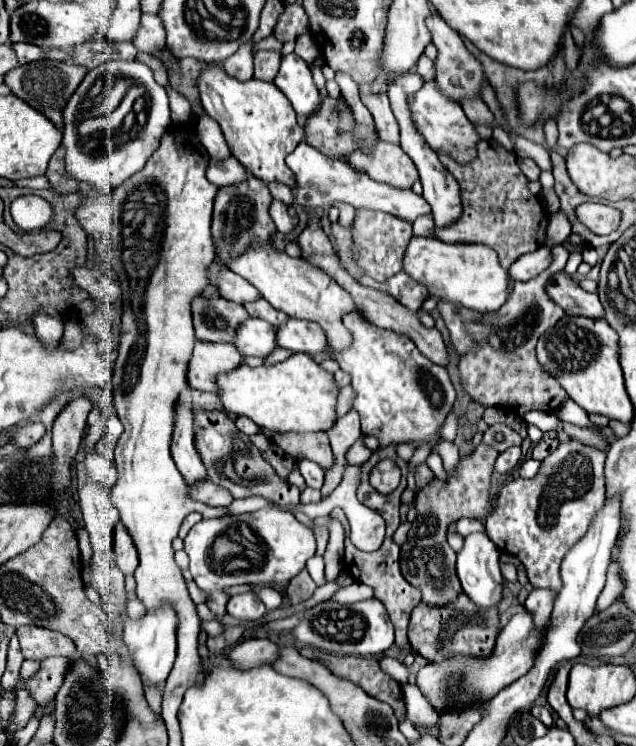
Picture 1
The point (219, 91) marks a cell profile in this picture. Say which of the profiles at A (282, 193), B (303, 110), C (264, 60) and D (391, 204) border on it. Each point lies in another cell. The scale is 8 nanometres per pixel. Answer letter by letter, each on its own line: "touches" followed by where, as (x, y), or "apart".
A: touches (281, 183)
B: touches (286, 97)
C: touches (262, 80)
D: touches (289, 167)

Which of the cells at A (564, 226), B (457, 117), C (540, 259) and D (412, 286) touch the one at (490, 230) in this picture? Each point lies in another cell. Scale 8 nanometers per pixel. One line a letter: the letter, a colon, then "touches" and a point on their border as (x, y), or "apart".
A: touches (546, 230)
B: touches (456, 161)
C: touches (526, 253)
D: apart

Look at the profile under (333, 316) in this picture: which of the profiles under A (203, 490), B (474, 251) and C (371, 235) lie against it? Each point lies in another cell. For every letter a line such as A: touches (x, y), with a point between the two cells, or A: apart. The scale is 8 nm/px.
A: apart
B: apart
C: apart

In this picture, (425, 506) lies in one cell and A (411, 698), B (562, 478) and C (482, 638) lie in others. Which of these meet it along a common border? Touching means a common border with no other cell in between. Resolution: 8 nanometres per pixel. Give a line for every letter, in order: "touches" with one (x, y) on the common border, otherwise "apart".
A: apart
B: touches (490, 510)
C: touches (442, 606)

